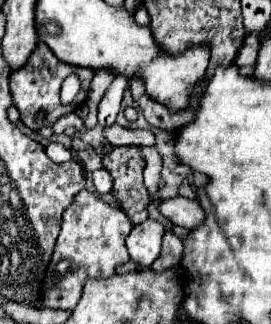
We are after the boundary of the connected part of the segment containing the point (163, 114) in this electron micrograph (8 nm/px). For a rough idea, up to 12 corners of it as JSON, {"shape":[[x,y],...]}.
{"shape":[[133,76],[129,90],[157,128],[181,128],[201,108],[205,80],[193,88],[189,106],[171,112],[145,94],[145,84]]}

